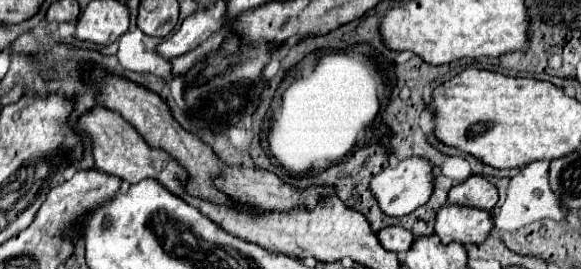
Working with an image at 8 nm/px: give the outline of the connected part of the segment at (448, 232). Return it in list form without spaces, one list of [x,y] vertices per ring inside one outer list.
[[[444,205],[436,215],[436,235],[444,243],[484,243],[492,229],[492,213],[484,209]]]

